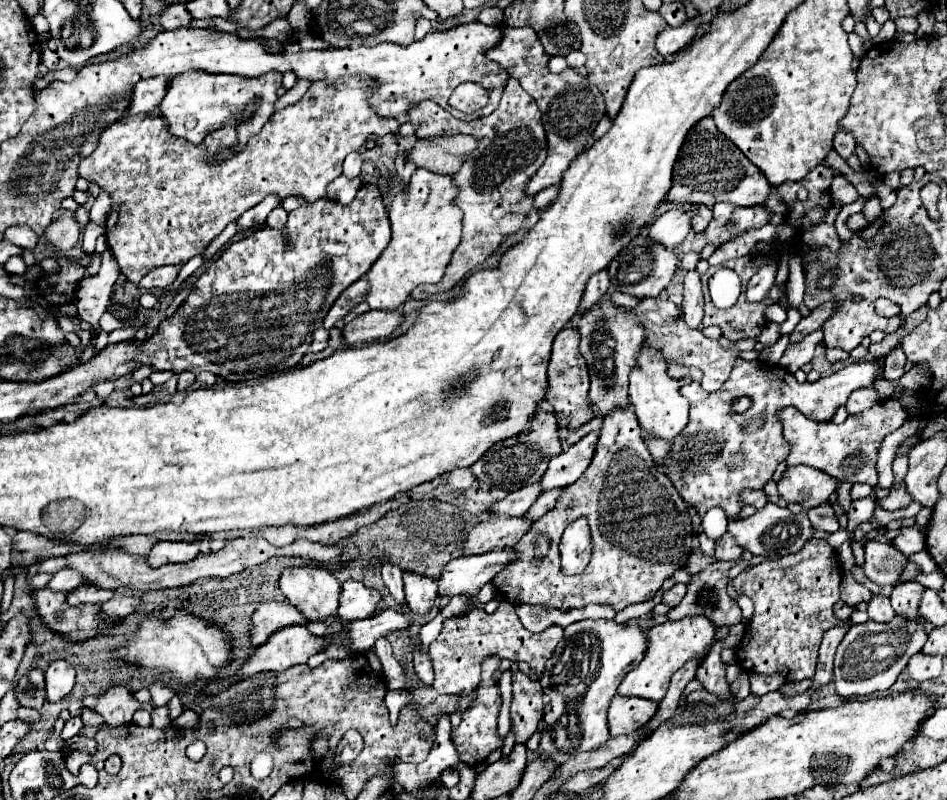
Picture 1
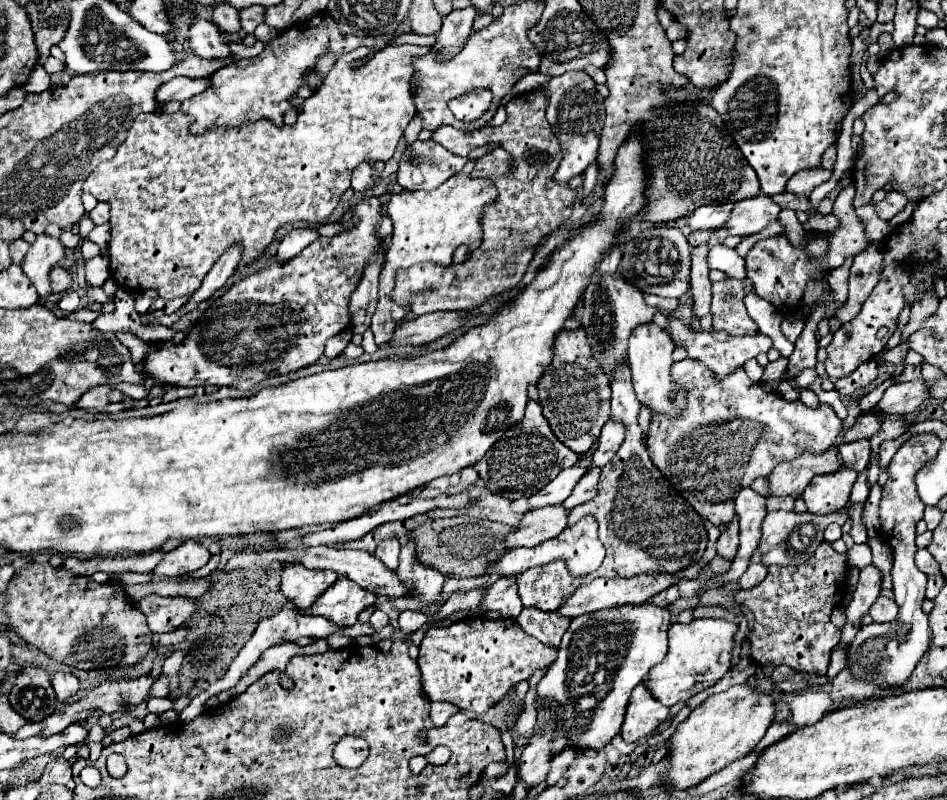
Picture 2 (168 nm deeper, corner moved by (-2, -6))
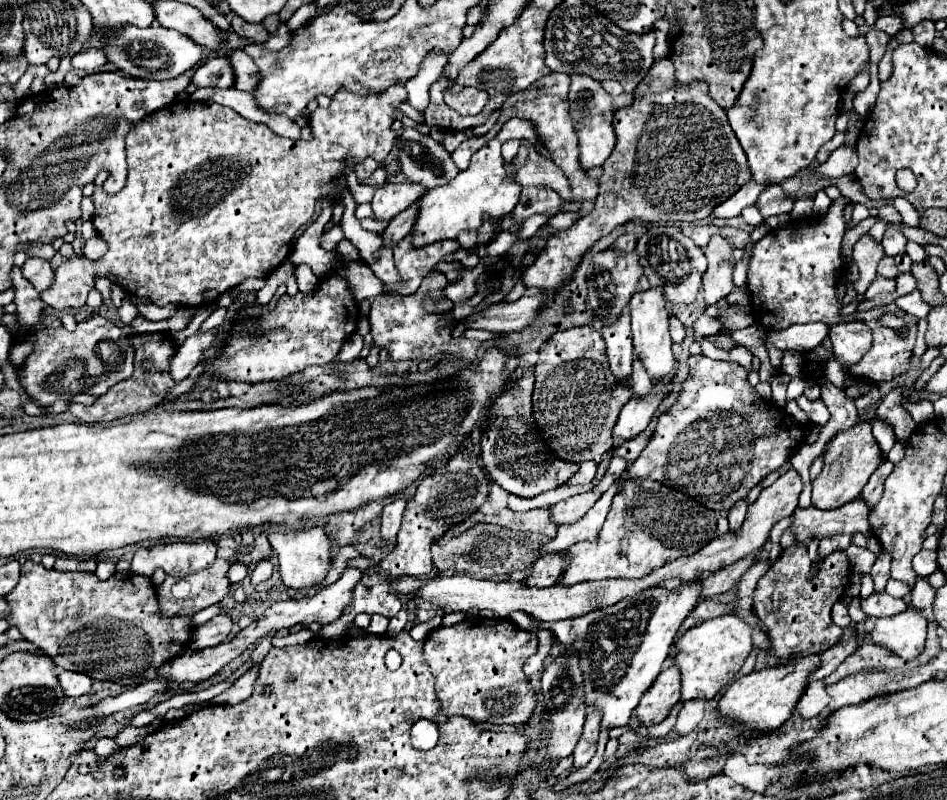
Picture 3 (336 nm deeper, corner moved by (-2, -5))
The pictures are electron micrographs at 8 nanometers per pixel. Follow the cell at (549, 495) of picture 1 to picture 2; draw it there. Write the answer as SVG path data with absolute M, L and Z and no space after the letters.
M591 469L585 479L581 479L581 483L577 483L577 487L573 489L573 493L569 495L569 499L565 499L561 505L569 511L573 509L575 505L581 505L589 499L593 499L597 495L597 481L599 481L599 473L601 469Z

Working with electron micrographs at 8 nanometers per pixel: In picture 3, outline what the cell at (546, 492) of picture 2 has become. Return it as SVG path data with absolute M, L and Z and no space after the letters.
M583 462L579 472L567 484L569 486L573 486L573 484L589 484L595 478L595 472L597 472L597 464L595 462Z

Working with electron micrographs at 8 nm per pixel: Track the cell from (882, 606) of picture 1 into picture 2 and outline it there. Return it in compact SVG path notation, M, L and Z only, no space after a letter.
M879 597L879 599L873 603L869 615L871 615L871 619L873 619L875 623L889 623L889 621L893 621L893 619L897 617L897 603L895 603L893 599Z

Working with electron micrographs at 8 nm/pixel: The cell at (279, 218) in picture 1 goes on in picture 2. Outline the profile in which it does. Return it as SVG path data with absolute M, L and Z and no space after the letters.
M293 229L293 231L289 231L287 235L283 235L283 239L279 243L277 259L287 261L287 259L295 257L301 249L305 249L309 243L313 243L313 239L317 239L317 231L313 231L313 229Z

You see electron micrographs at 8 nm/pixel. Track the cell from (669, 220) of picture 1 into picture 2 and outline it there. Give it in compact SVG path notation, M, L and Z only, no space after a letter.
M733 203L725 205L705 205L697 207L697 211L689 217L685 217L685 227L681 227L685 233L697 231L697 229L721 229L733 209Z

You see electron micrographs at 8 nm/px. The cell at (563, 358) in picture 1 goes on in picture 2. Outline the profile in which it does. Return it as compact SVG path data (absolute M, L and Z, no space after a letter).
M563 329L555 341L555 355L547 371L539 381L539 403L543 415L547 417L553 433L575 453L583 455L599 439L601 427L609 421L609 379L599 369L597 361L591 357L591 347L587 343L585 331Z

